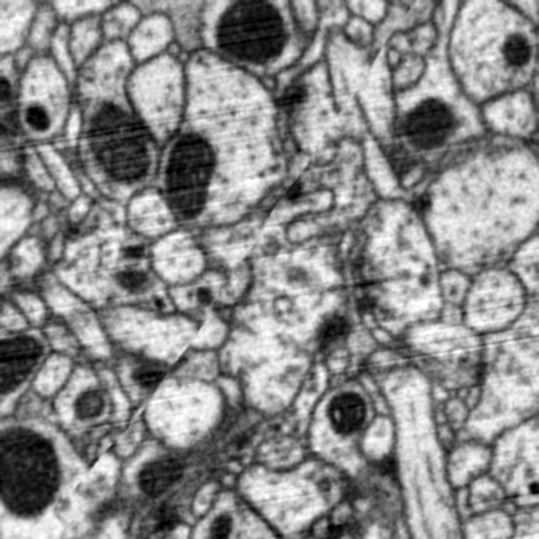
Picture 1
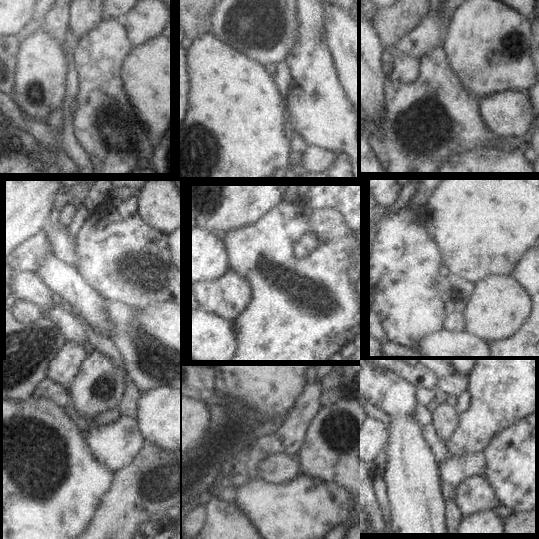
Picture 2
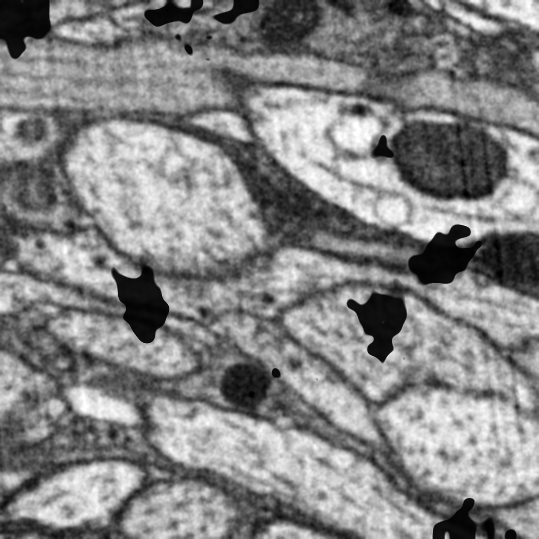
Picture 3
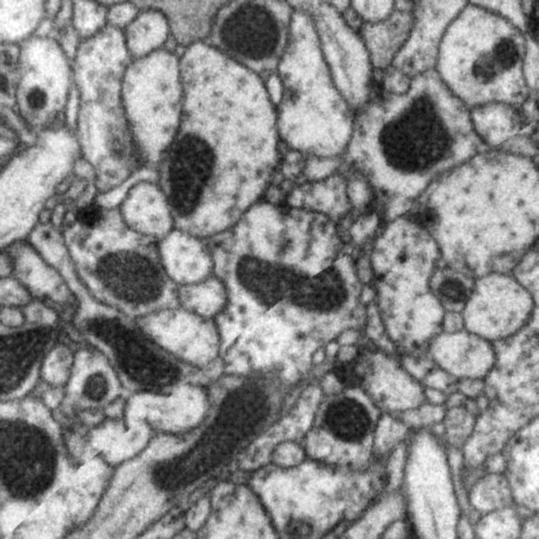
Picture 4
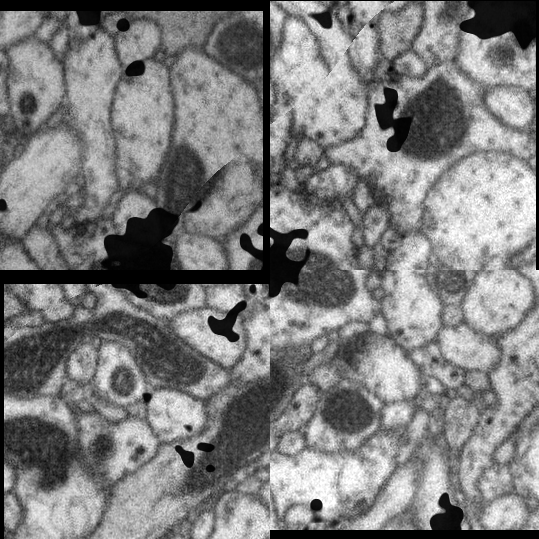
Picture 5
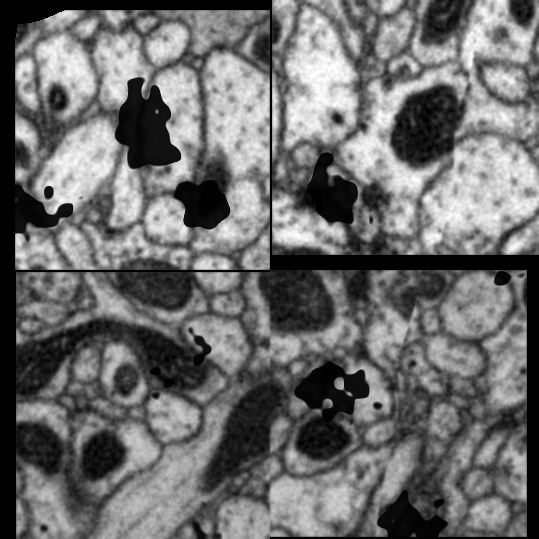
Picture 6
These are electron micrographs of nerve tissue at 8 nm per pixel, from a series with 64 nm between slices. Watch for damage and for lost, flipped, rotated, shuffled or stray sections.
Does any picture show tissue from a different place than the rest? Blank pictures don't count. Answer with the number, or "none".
3

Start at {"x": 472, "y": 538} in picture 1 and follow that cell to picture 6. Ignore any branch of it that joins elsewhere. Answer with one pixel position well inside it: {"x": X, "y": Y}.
{"x": 492, "y": 513}

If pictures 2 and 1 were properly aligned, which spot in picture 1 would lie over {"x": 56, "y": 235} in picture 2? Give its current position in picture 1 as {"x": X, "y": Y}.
{"x": 43, "y": 244}

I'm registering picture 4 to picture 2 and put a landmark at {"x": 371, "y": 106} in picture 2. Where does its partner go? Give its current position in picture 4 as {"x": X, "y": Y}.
{"x": 361, "y": 121}

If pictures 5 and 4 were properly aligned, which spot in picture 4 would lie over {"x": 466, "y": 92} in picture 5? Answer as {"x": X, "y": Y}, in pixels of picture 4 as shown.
{"x": 451, "y": 106}

